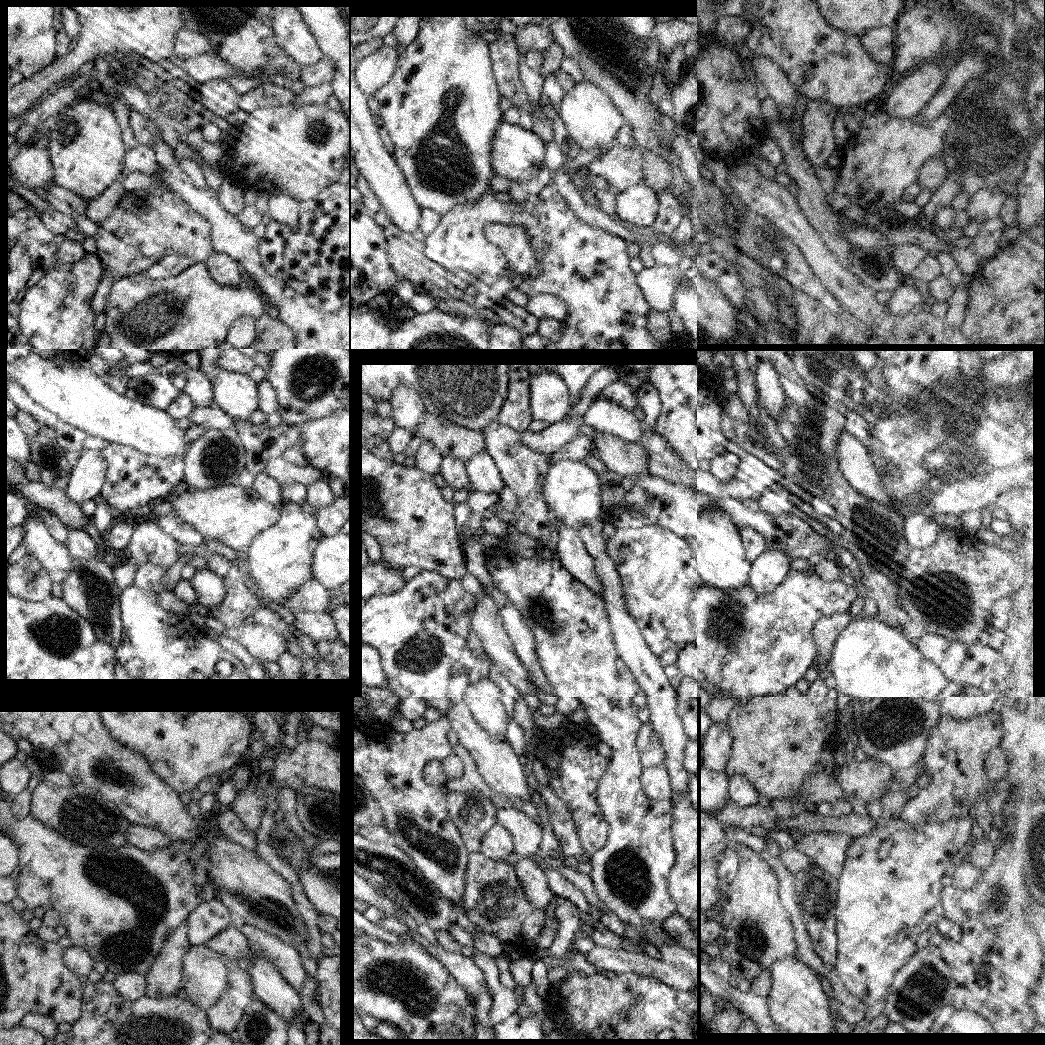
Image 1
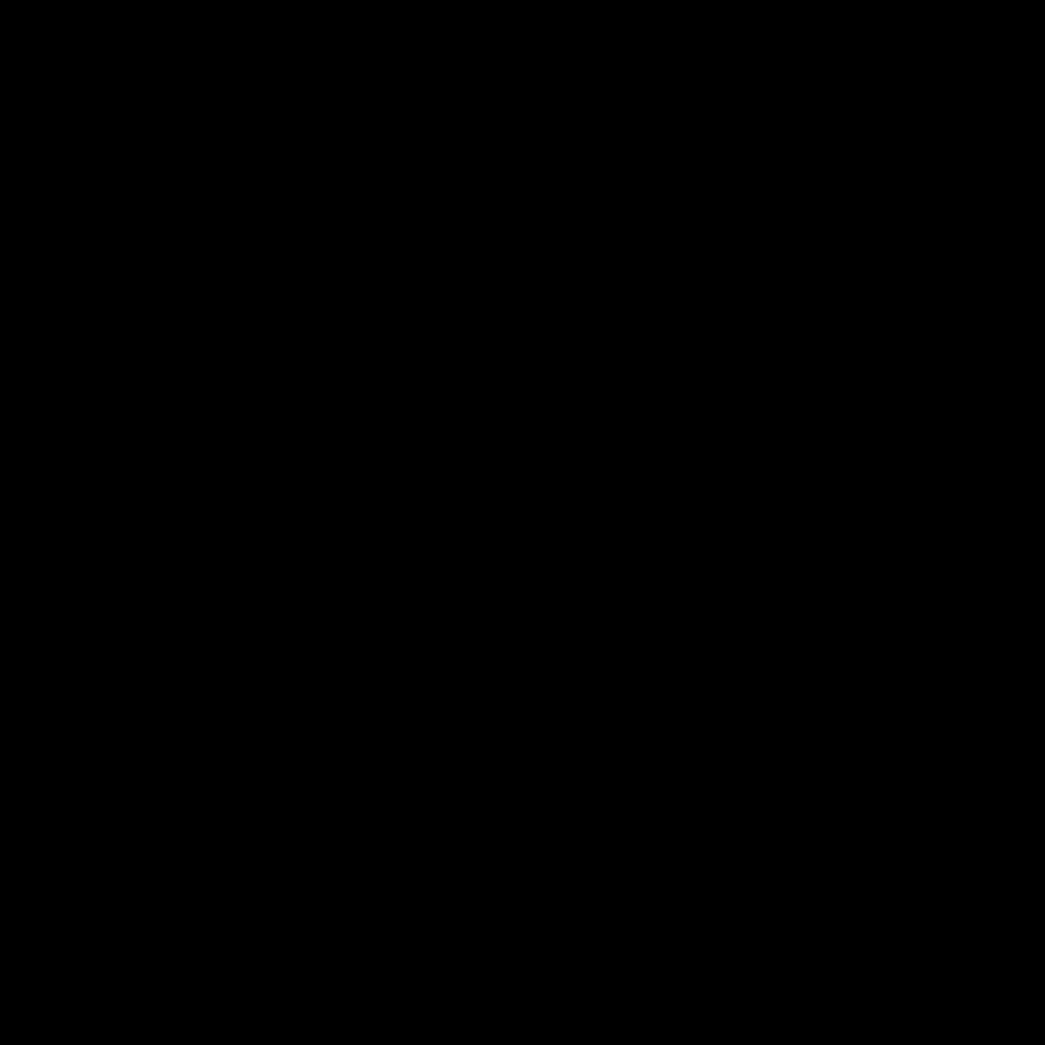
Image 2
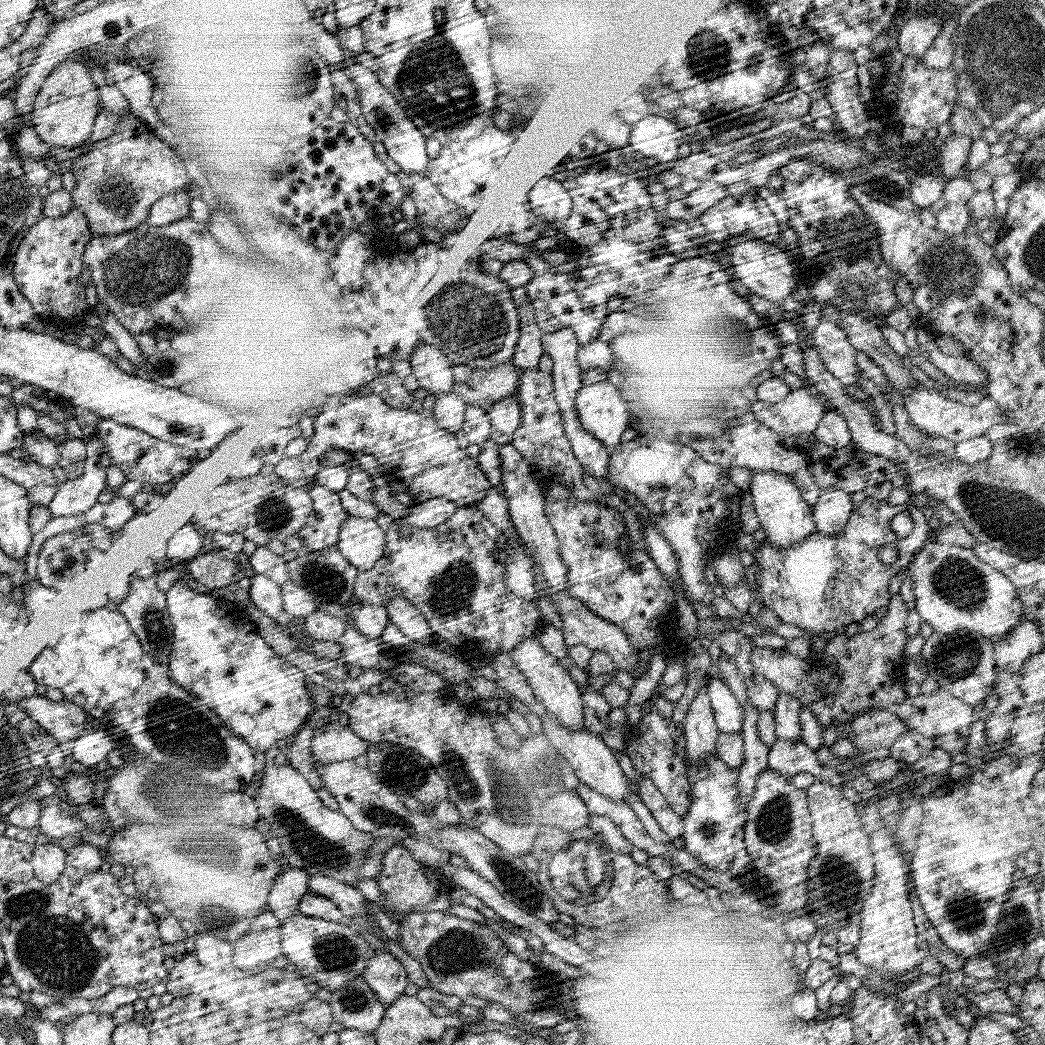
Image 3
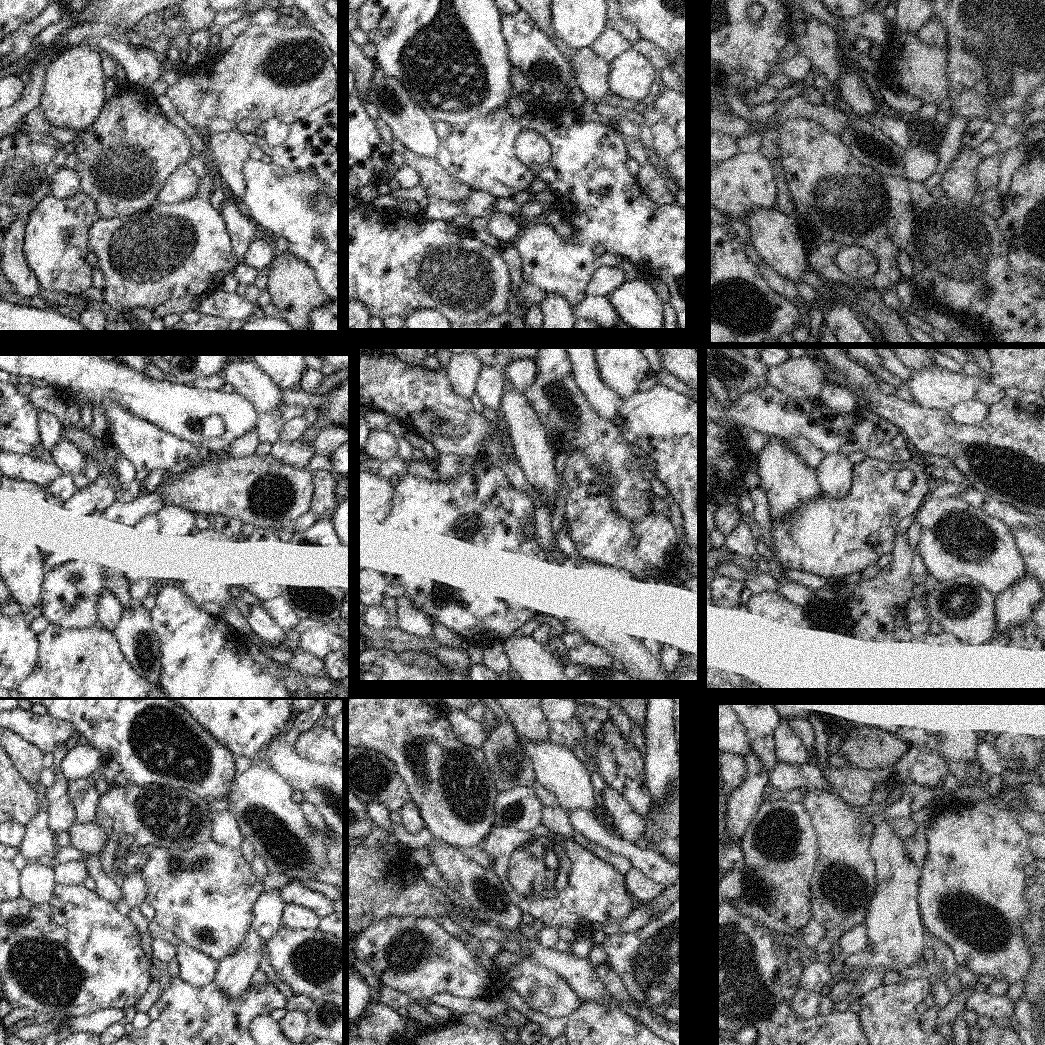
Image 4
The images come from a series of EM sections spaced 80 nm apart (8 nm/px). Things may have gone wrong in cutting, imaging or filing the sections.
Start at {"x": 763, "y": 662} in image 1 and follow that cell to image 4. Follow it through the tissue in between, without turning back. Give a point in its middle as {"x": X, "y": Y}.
{"x": 831, "y": 538}

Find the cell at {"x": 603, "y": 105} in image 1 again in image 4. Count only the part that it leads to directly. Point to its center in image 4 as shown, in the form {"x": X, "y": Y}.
{"x": 579, "y": 13}

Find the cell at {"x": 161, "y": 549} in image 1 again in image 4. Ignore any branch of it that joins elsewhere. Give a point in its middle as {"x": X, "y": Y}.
{"x": 176, "y": 522}

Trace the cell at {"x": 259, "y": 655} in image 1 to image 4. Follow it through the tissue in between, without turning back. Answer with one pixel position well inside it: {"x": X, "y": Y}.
{"x": 319, "y": 642}

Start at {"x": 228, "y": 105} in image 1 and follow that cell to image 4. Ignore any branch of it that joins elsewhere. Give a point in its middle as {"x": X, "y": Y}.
{"x": 196, "y": 8}

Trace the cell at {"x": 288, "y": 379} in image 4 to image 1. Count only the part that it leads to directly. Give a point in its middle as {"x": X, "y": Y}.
{"x": 236, "y": 394}

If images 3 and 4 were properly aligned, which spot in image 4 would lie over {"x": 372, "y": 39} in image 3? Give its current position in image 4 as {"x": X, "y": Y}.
{"x": 375, "y": 20}

